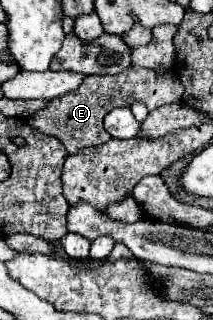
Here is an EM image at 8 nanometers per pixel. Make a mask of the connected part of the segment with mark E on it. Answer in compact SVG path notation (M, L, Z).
M131 66L121 74L113 74L113 76L97 76L97 74L85 76L83 84L77 90L49 100L45 108L31 114L27 122L39 132L59 138L69 154L77 154L83 148L99 146L111 138L103 128L103 118L113 108L131 106L133 102L143 102L149 110L155 110L169 102L179 102L181 96L183 96L183 86L177 76L159 76L153 70Z

